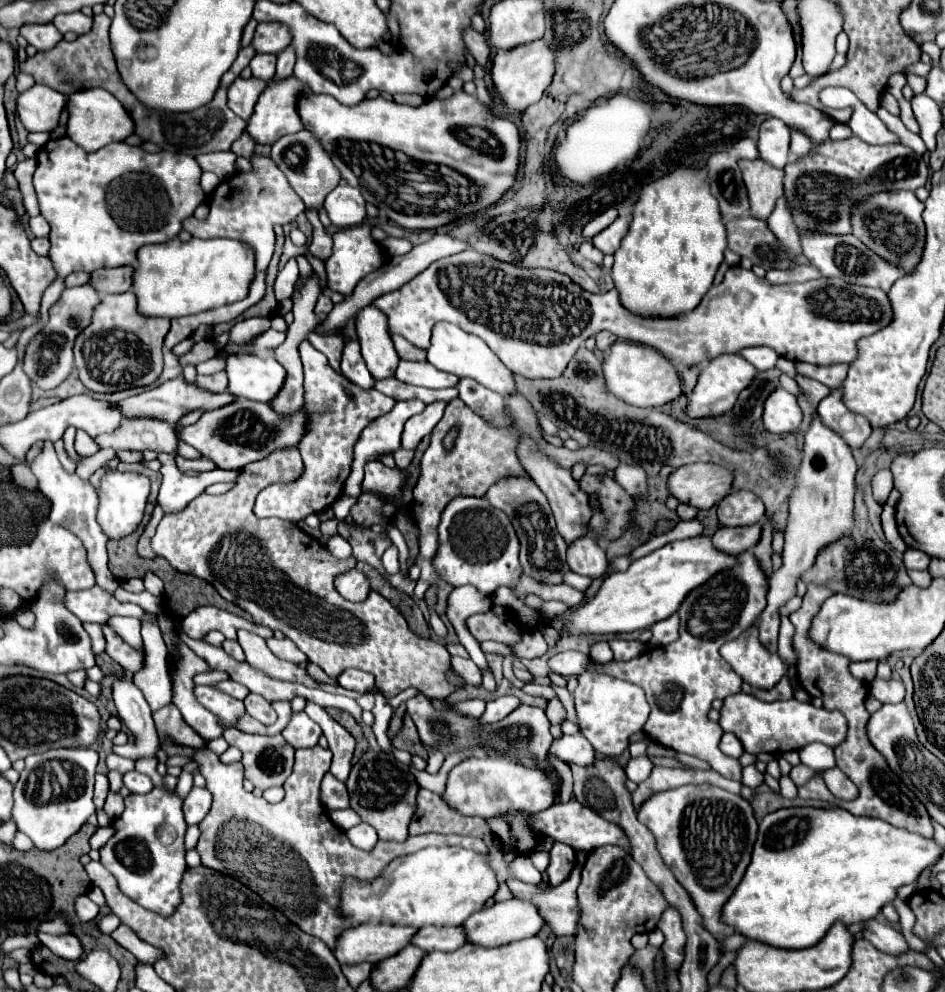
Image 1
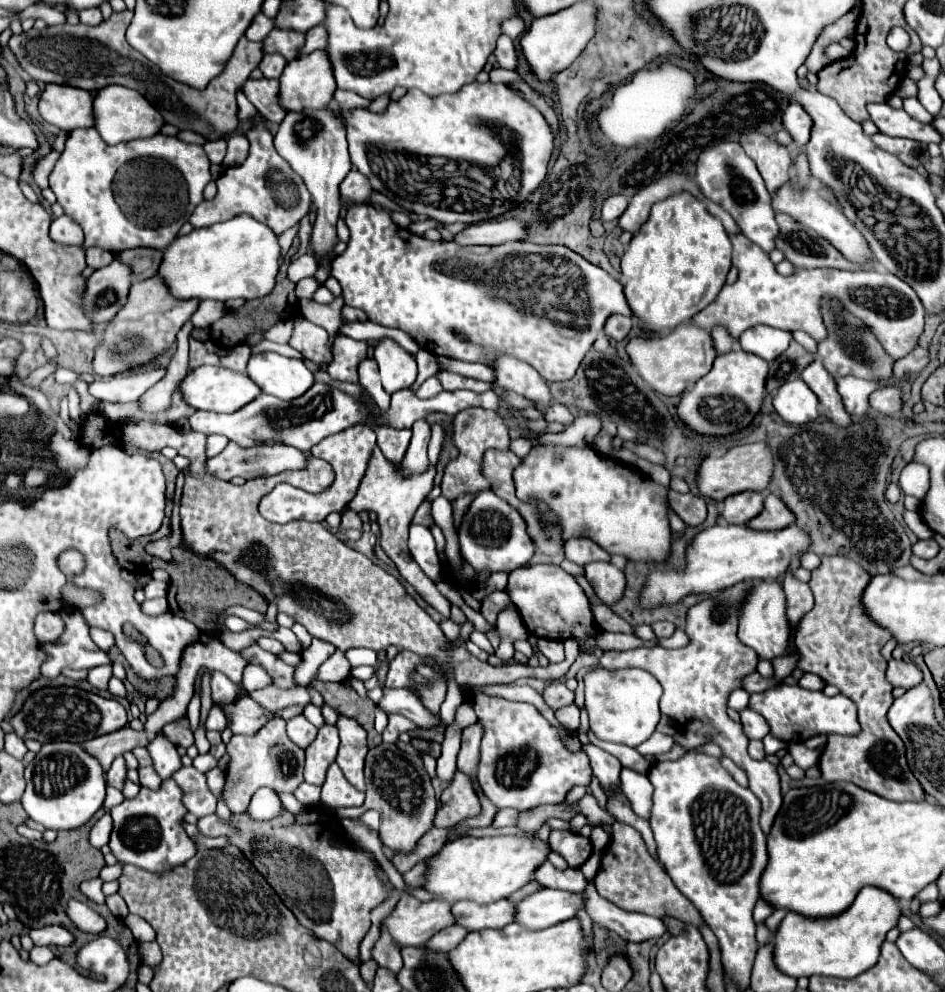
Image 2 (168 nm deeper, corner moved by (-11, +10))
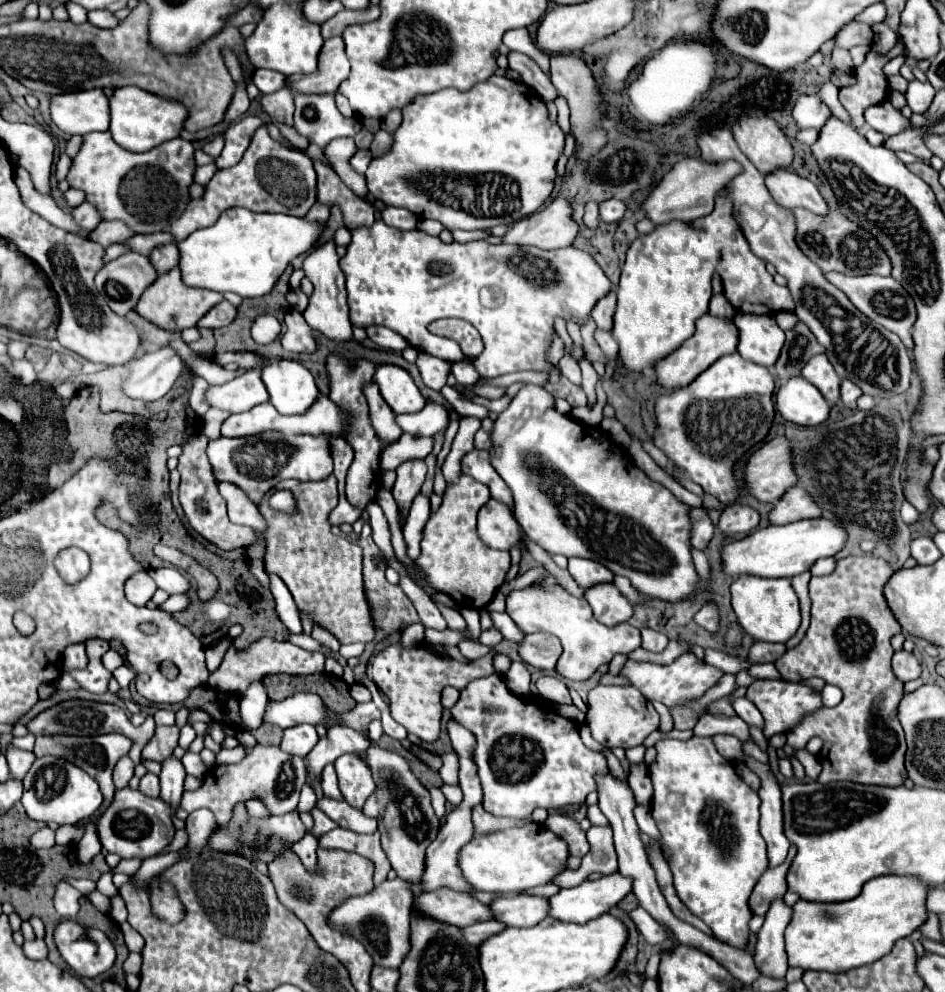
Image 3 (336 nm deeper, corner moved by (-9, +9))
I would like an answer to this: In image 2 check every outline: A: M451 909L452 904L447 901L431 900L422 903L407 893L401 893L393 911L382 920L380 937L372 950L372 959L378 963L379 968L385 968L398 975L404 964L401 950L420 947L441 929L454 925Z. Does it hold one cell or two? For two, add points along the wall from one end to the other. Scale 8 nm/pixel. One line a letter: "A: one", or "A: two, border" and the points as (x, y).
A: two, border (381, 929), (387, 933), (400, 950)

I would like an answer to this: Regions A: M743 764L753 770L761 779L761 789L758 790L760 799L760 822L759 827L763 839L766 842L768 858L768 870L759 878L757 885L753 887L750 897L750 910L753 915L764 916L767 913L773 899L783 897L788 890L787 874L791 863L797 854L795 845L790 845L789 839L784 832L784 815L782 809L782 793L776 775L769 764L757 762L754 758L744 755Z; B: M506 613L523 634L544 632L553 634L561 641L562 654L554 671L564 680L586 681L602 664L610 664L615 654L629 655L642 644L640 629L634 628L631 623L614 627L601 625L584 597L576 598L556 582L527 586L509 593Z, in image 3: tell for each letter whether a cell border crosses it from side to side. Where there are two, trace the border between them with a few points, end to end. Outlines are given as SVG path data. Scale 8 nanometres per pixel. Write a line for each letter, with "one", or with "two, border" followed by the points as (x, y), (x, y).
A: two, border (790, 845), (782, 862), (768, 869)
B: one

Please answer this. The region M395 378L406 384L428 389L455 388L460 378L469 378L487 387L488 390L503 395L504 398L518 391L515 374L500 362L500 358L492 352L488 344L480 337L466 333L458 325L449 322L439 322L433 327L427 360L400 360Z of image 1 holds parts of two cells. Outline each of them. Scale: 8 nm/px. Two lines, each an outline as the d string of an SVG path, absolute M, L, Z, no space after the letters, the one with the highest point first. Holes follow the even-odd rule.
M439 322L433 327L431 335L431 345L427 349L427 360L440 371L458 376L458 378L469 378L477 381L488 390L495 391L496 394L509 397L513 392L517 392L515 374L500 362L500 358L492 352L488 344L472 335L466 333L458 325L449 322Z
M400 360L395 371L395 378L406 384L428 389L455 388L460 382L458 376L440 371L428 360Z

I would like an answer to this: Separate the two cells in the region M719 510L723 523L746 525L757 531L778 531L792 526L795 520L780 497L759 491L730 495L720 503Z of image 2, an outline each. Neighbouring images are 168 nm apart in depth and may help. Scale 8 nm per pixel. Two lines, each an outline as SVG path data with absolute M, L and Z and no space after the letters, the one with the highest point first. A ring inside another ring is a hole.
M743 491L720 503L720 519L726 524L746 525L764 507L765 492Z
M765 494L765 496L761 513L751 518L746 527L757 531L778 531L792 526L795 517L792 516L789 508L784 506L780 497L773 494Z

